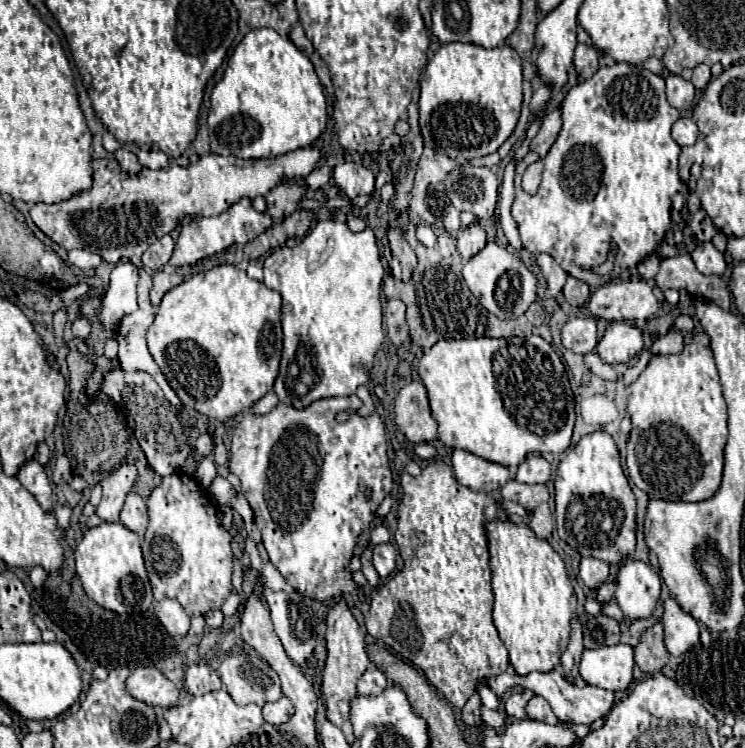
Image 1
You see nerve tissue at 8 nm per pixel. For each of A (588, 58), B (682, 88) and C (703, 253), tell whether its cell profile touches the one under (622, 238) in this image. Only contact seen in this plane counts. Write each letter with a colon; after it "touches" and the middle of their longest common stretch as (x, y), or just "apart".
A: touches (590, 77)
B: touches (666, 97)
C: apart

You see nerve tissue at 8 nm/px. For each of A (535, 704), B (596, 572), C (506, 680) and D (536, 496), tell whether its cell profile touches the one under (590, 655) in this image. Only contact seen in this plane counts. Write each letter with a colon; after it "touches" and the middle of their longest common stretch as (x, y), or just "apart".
A: apart
B: apart
C: touches (602, 688)
D: apart

